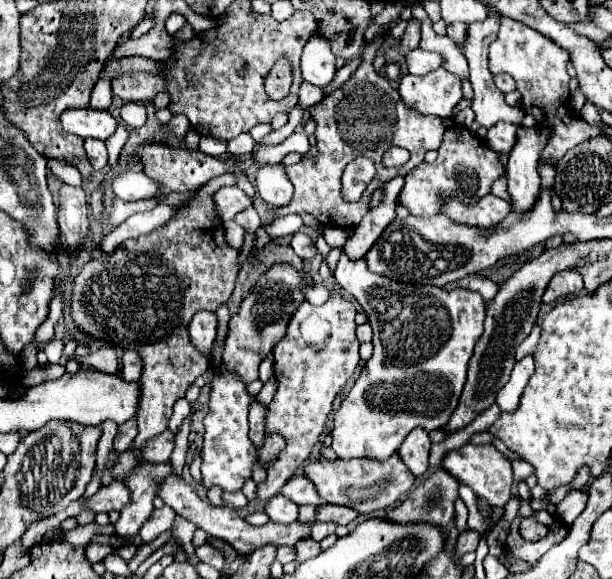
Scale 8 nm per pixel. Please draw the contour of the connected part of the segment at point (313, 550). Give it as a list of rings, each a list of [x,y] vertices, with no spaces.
[[[306,537],[306,541],[296,545],[296,553],[298,553],[298,563],[308,561],[310,557],[316,557],[320,553],[320,543],[316,543],[312,537]]]

